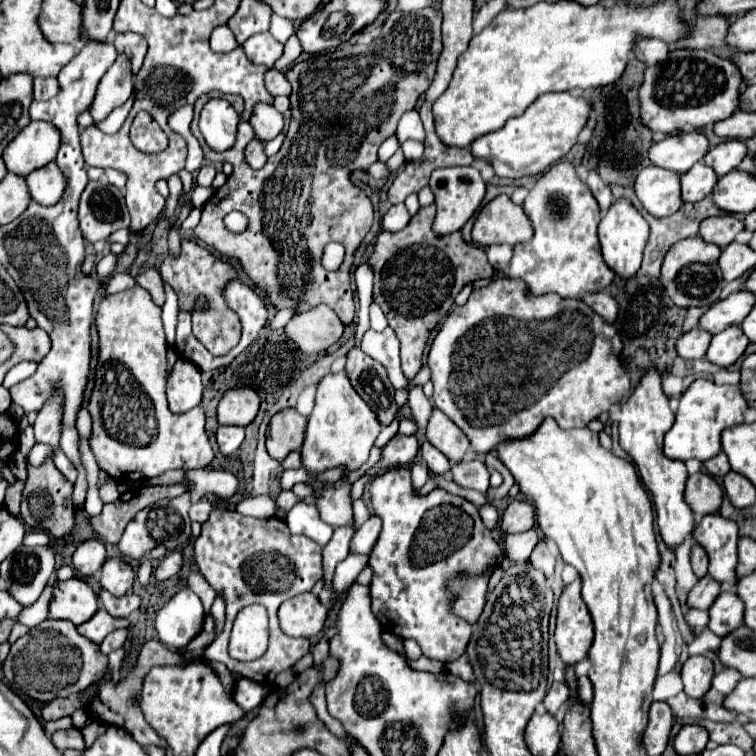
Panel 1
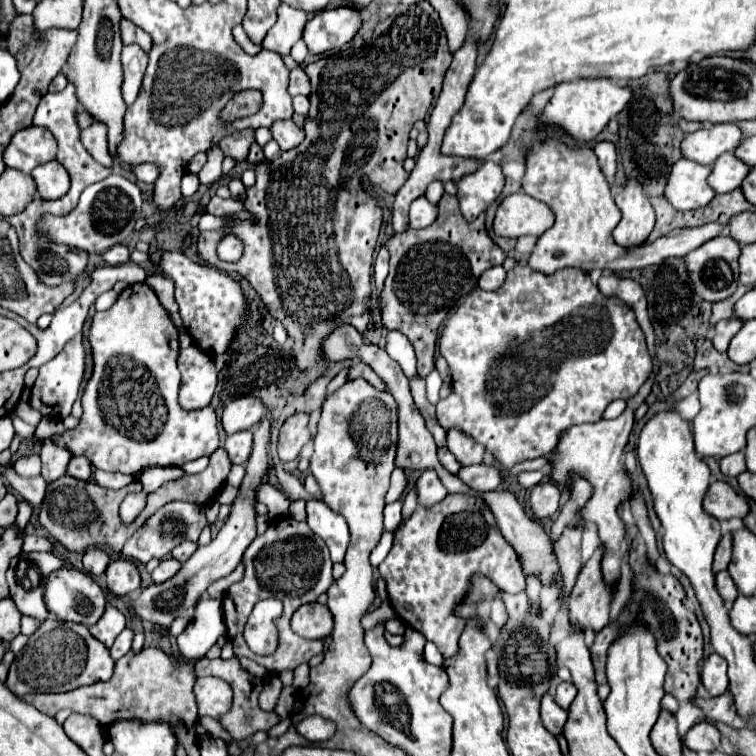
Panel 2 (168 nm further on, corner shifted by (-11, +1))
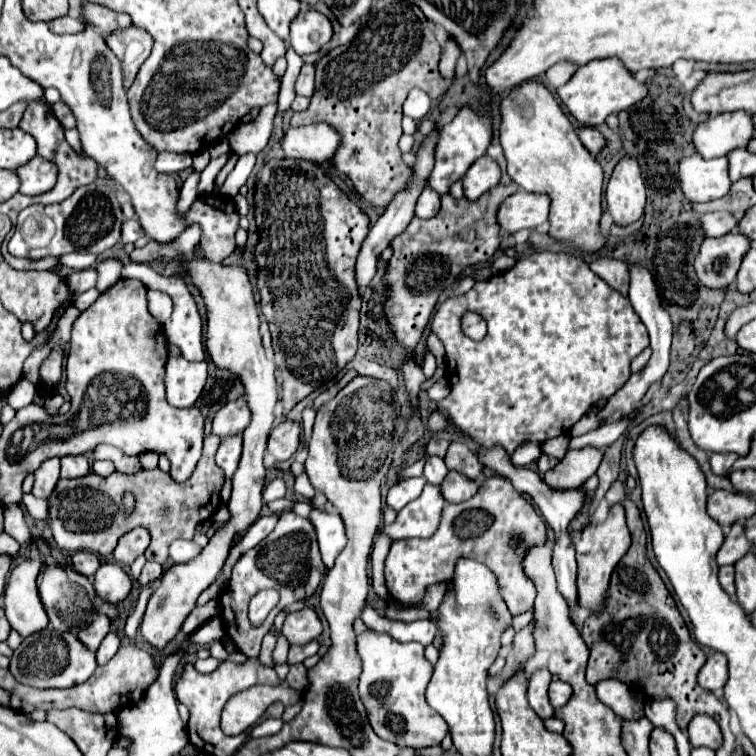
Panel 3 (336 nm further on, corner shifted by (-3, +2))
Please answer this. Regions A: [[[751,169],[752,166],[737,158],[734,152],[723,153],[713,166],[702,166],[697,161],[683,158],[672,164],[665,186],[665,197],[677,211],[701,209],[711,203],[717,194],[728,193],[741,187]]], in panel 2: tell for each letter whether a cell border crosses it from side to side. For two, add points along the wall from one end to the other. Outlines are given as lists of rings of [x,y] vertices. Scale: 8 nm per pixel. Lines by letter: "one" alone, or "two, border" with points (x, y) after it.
A: two, border (713, 166), (707, 177), (707, 182), (717, 193)

